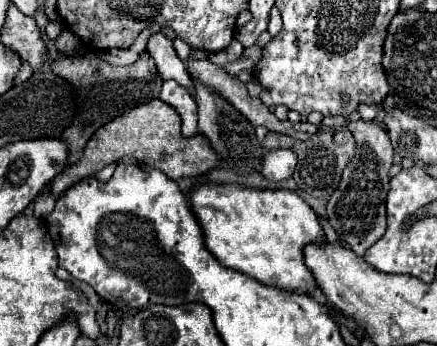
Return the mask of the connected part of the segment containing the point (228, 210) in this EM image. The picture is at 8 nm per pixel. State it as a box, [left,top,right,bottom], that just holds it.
[189,185,327,295]

